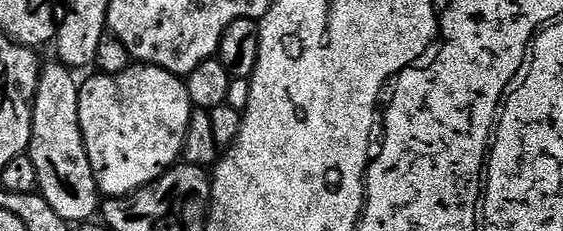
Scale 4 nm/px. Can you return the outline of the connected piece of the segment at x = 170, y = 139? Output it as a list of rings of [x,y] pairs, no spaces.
[[[133,63],[118,75],[99,71],[93,74],[88,82],[80,85],[78,99],[78,119],[82,127],[82,139],[86,143],[86,155],[90,155],[90,167],[101,194],[105,198],[124,197],[149,185],[151,181],[157,181],[181,160],[194,106],[187,84],[177,74],[157,65]]]

